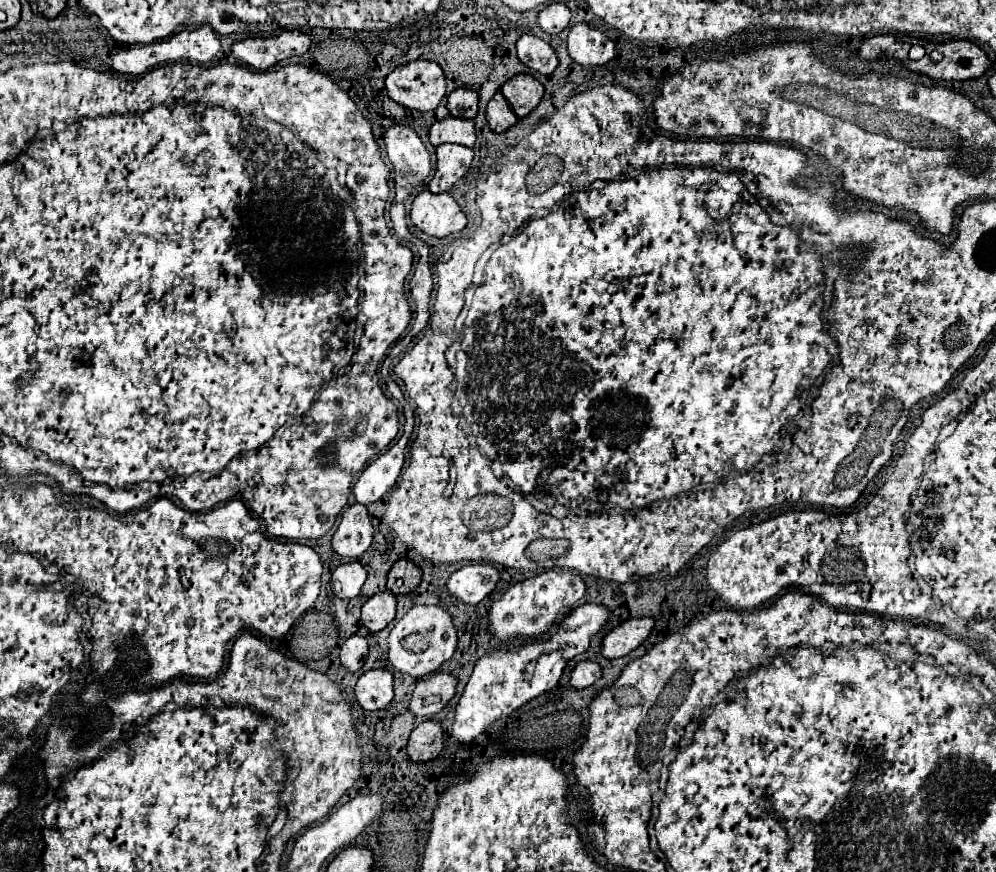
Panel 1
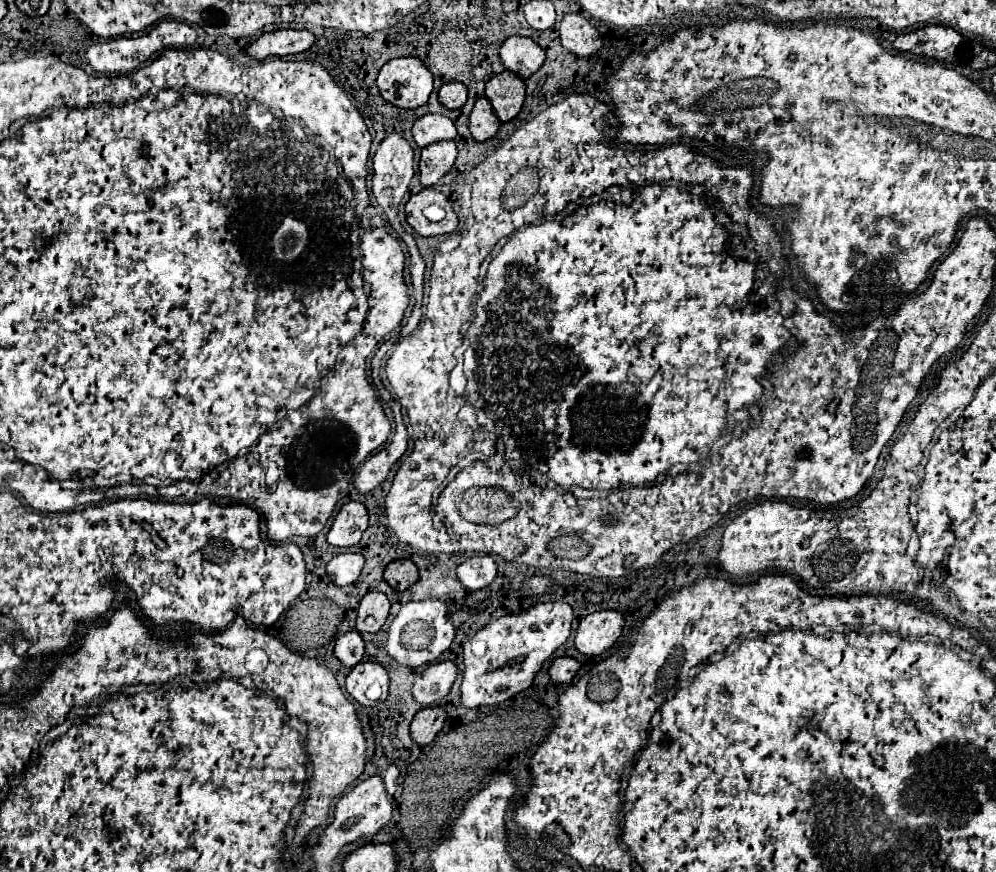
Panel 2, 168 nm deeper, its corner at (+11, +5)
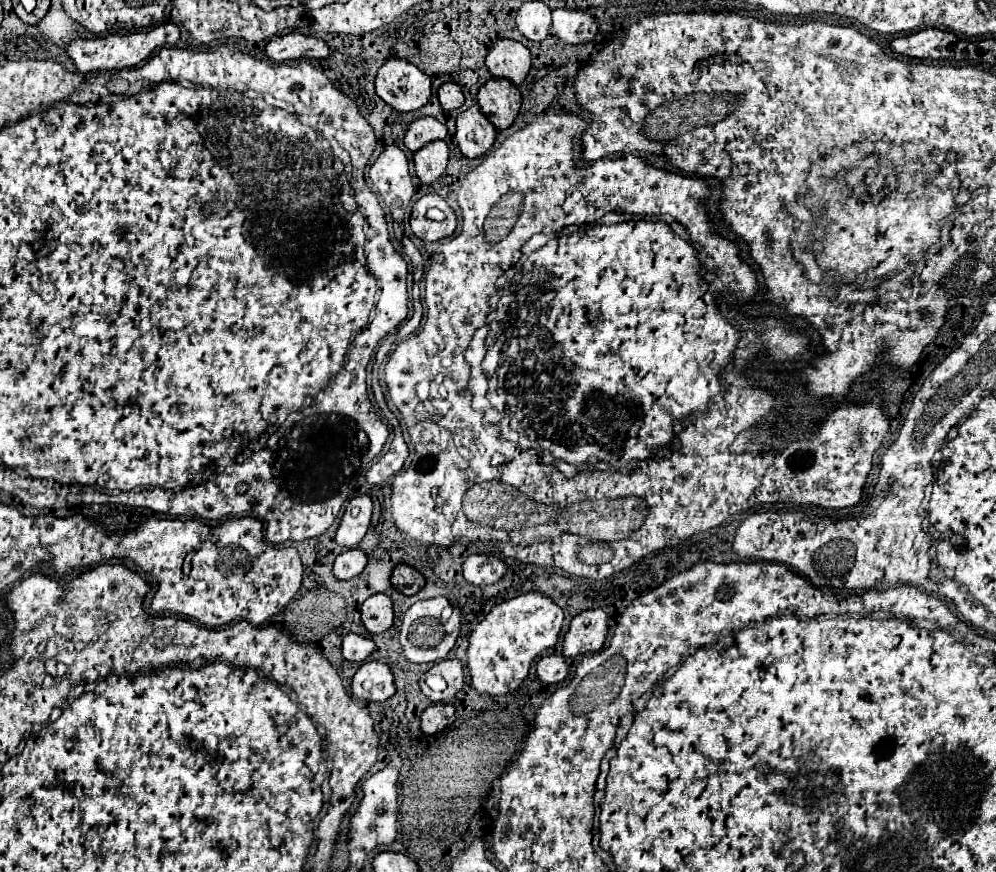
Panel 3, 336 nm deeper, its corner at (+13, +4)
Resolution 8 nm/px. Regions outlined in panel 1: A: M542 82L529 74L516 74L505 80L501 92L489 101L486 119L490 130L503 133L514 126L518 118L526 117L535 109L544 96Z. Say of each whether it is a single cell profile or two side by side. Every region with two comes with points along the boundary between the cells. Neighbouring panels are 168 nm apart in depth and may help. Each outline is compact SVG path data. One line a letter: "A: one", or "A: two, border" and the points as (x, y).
A: two, border (501, 92), (511, 110), (519, 117)

